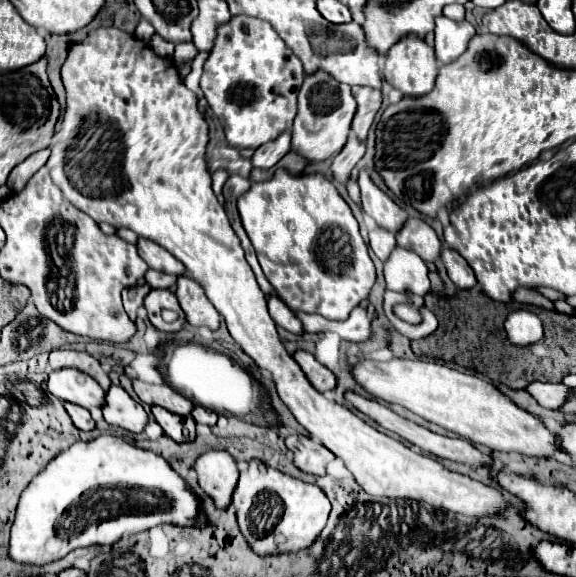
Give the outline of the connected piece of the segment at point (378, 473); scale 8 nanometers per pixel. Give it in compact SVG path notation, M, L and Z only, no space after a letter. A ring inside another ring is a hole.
M99 27L99 29L91 31L91 33L87 35L87 39L85 39L81 45L71 47L69 57L67 57L63 69L61 69L61 75L63 75L63 83L65 83L65 89L67 89L67 109L65 109L65 113L63 113L61 131L57 131L57 135L53 137L53 143L51 143L51 147L49 147L49 149L51 149L51 157L49 157L49 161L47 161L47 167L49 167L49 171L51 171L53 183L63 191L63 195L65 195L77 209L81 209L83 213L87 213L89 217L93 217L97 223L103 223L103 221L105 221L105 223L109 223L109 225L113 225L113 227L117 227L117 229L121 229L121 227L131 229L131 231L135 231L139 237L151 239L151 241L155 241L157 245L165 247L171 255L175 255L175 257L187 267L189 275L205 289L205 295L209 297L209 301L213 303L213 307L219 311L219 315L225 319L231 337L241 345L241 349L243 349L243 351L245 351L261 369L265 369L265 371L269 371L269 373L273 375L273 381L275 381L275 385L277 385L277 393L279 393L281 401L291 409L291 413L295 415L295 419L309 431L309 435L311 435L313 439L319 439L327 449L331 449L331 453L333 453L335 457L339 457L339 459L345 463L345 467L353 473L353 477L355 477L355 481L359 483L359 487L363 487L369 495L375 495L375 497L423 501L423 503L429 503L431 507L447 509L447 511L461 513L461 515L467 515L467 517L499 517L505 509L509 509L511 503L503 497L503 493L501 493L499 489L493 489L493 487L489 487L489 485L483 485L481 481L475 481L475 479L471 479L471 477L467 477L467 475L455 473L455 471L443 467L443 465L441 465L437 459L433 459L433 457L427 457L427 455L421 455L421 453L411 451L411 449L405 447L401 441L397 441L397 439L393 439L393 437L389 437L389 435L377 431L375 427L367 425L363 419L359 419L355 413L351 413L351 411L345 409L343 405L325 399L317 389L313 389L313 385L307 381L307 377L305 377L305 373L301 371L301 367L297 365L297 361L285 351L285 347L283 347L283 343L281 343L281 339L279 339L279 335L277 335L277 325L275 325L275 321L271 319L271 315L269 315L269 311L267 311L267 297L265 297L265 293L259 289L259 285L257 285L257 281L255 281L255 275L253 275L253 271L251 271L251 267L249 267L249 263L247 263L247 259L245 259L243 247L241 247L239 237L235 235L235 231L233 231L233 227L231 227L231 223L229 223L229 219L227 219L227 215L225 215L225 209L219 205L217 197L213 195L213 189L211 189L211 173L209 173L207 161L205 161L205 149L207 149L207 143L209 143L209 127L207 127L207 121L203 119L203 115L201 115L199 109L197 109L197 97L195 97L195 93L189 91L189 89L181 83L179 73L177 73L177 69L175 69L175 65L173 65L171 59L165 59L165 57L155 55L153 49L151 49L149 45L145 45L143 41L139 41L137 37L133 37L131 33L125 33L125 31L115 29L115 27ZM95 119L109 121L113 133L117 131L117 137L111 137L111 163L95 163L95 165L89 167L89 169L81 169L81 173L79 173L79 177L77 177L77 181L75 181L75 177L71 177L71 173L67 171L67 153L69 153L69 149L73 147L73 143L77 141L77 137L79 137L83 125L85 125L87 121L93 123Z

